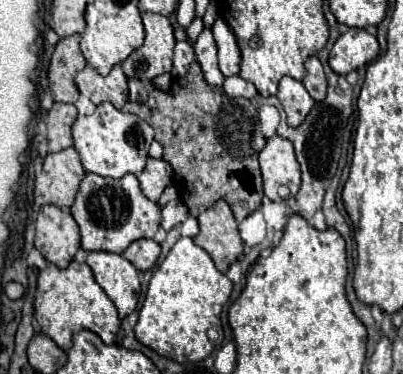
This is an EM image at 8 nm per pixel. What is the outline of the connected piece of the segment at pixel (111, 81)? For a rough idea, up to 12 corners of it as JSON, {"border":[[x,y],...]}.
{"border":[[93,66],[77,76],[77,88],[93,104],[127,102],[121,66],[101,76]]}

